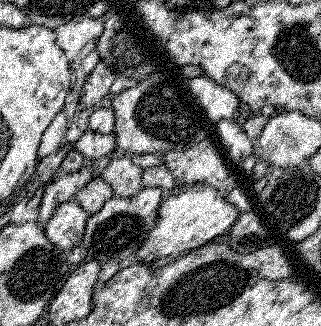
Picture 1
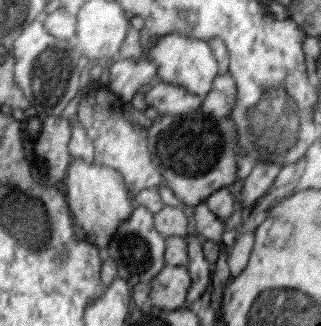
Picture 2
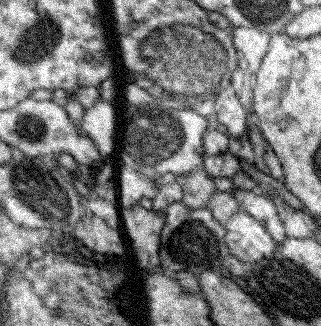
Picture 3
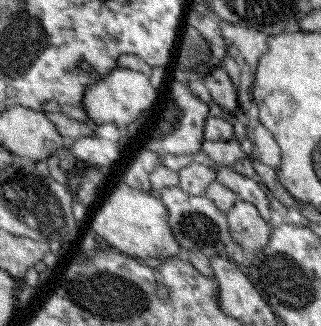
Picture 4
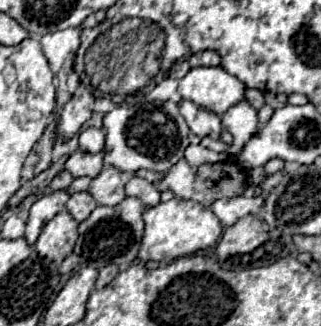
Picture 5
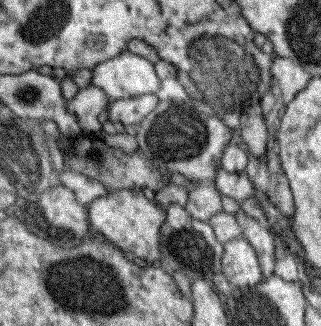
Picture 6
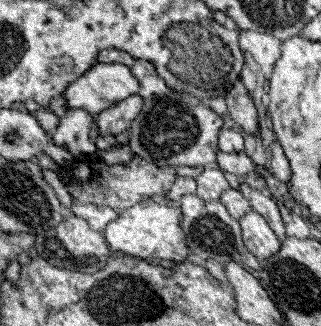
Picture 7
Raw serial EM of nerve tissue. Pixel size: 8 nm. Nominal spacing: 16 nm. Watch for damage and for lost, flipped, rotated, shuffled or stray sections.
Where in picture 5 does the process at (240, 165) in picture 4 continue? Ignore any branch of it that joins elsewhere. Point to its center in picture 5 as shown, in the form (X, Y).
(62, 180)

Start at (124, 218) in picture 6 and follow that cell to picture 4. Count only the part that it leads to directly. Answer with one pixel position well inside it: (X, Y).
(136, 224)

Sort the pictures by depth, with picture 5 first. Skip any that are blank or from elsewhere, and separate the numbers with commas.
5, 3, 6, 7, 1, 2, 4

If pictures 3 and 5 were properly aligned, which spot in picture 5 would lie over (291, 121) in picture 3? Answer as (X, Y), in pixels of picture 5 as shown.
(14, 120)

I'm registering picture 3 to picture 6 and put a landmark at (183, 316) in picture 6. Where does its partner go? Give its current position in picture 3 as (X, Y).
(197, 314)

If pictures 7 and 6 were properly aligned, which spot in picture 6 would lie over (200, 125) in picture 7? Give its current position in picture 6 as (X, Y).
(209, 135)

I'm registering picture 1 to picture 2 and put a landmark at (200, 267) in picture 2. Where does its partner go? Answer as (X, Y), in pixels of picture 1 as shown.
(65, 185)

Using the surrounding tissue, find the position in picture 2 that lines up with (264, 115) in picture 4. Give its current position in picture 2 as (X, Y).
(263, 228)

